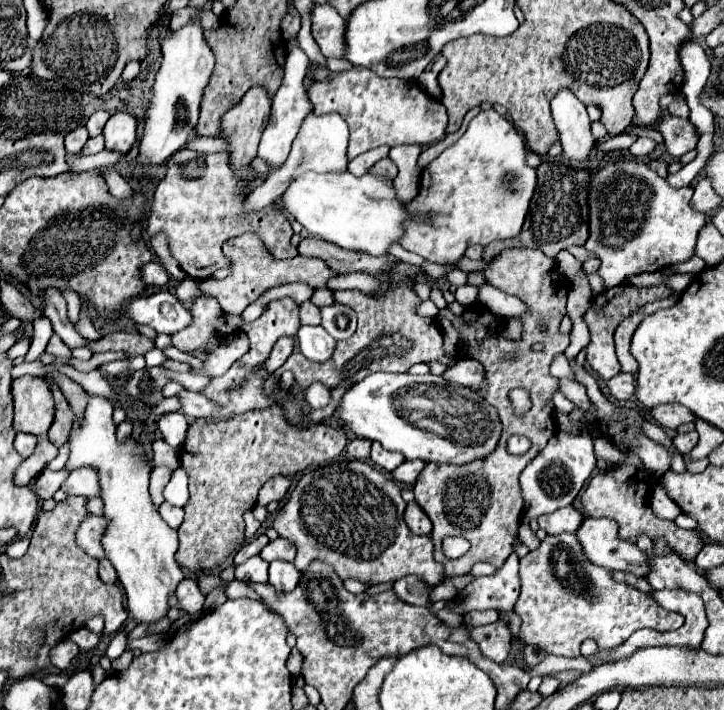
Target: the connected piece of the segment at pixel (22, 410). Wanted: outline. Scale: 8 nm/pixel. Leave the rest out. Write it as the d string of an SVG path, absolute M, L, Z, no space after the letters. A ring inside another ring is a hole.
M23 375L13 379L11 393L15 401L13 429L31 435L45 435L55 417L55 399L47 381L43 377Z

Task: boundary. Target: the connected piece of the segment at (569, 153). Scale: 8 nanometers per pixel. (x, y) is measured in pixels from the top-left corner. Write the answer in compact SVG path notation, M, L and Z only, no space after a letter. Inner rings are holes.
M563 89L551 101L551 113L557 131L561 133L565 159L579 159L579 163L585 163L593 147L591 121L585 105L573 93Z

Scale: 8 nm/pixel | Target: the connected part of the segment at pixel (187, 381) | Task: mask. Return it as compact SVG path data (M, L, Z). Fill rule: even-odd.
M171 371L171 379L173 381L177 381L177 383L181 383L185 389L189 389L189 391L203 391L205 389L205 385L207 385L207 377L205 375L189 375L189 373L173 373Z

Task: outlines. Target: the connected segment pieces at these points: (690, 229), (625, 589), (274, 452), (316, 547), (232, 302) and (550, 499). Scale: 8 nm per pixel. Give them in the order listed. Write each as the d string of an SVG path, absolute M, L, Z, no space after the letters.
M607 161L587 171L591 179L587 199L589 239L585 249L597 253L601 259L599 275L607 287L623 283L629 275L663 271L693 255L697 233L705 225L705 213L691 207L693 187L675 189L647 163L639 161Z
M561 533L561 535L547 535L541 541L541 547L535 551L529 551L519 561L519 579L521 579L521 593L515 603L515 613L521 617L521 629L519 639L523 643L541 645L553 655L561 657L577 657L577 649L585 639L595 639L601 649L609 649L625 641L631 633L643 627L651 627L657 631L673 631L679 629L685 619L679 613L667 611L661 605L657 605L653 599L649 599L645 593L625 585L615 583L605 567L599 567L591 563L581 553L581 545L575 537L575 533Z
M271 405L267 409L245 411L241 415L233 415L231 419L221 421L205 421L195 419L187 429L187 443L181 451L181 465L189 475L189 501L185 505L185 521L179 527L179 549L177 563L187 569L213 569L217 563L223 563L233 551L237 551L245 543L245 523L243 513L255 507L259 489L275 475L295 475L311 465L327 465L331 463L347 445L347 435L339 427L331 427L325 423L315 423L307 427L295 427L285 417L279 405Z
M361 461L331 463L315 471L303 471L295 489L291 491L287 503L279 509L275 517L275 531L293 541L297 547L295 567L299 571L307 569L313 561L323 561L331 565L341 581L357 579L365 585L379 585L387 581L401 579L405 575L417 575L427 587L443 583L445 569L433 557L433 541L427 535L415 535L405 525L403 513L407 503L401 499L401 489L395 481L389 481L379 469Z
M247 231L241 237L229 239L223 245L223 253L229 259L229 269L231 269L229 277L225 277L221 281L205 279L205 281L201 281L201 291L205 295L215 297L219 301L221 309L225 313L229 313L229 315L241 315L247 305L255 303L261 297L261 293L265 293L271 287L285 285L285 283L307 283L313 289L321 289L321 287L327 287L329 279L339 275L325 261L315 259L315 257L311 259L311 257L297 255L293 259L283 259L283 261L275 259L269 253L269 249L263 245L261 237L257 233L253 233L253 231Z
M557 431L545 449L523 469L521 473L521 497L523 511L519 523L529 523L539 515L553 513L561 507L567 507L577 497L579 489L587 481L587 477L597 467L593 455L593 437L589 435L571 435L567 431Z

